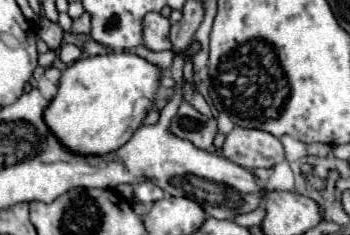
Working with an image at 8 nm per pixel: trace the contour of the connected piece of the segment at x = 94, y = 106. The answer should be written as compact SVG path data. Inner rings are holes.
M112 52L80 58L64 70L58 94L50 102L48 112L44 112L44 120L48 120L52 132L56 132L56 136L60 136L60 140L64 140L68 148L76 148L76 152L96 152L96 156L102 156L104 152L116 152L116 148L124 146L130 140L134 130L142 126L146 114L152 110L162 76L164 72L156 64L140 58L134 52Z

